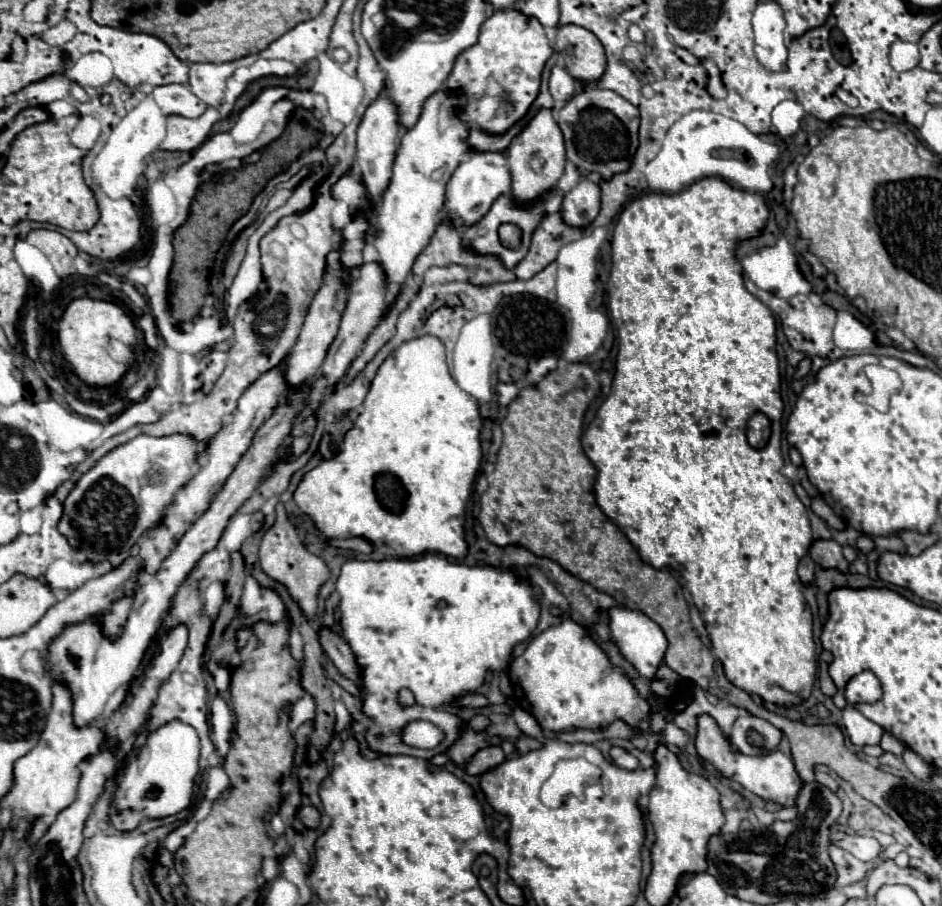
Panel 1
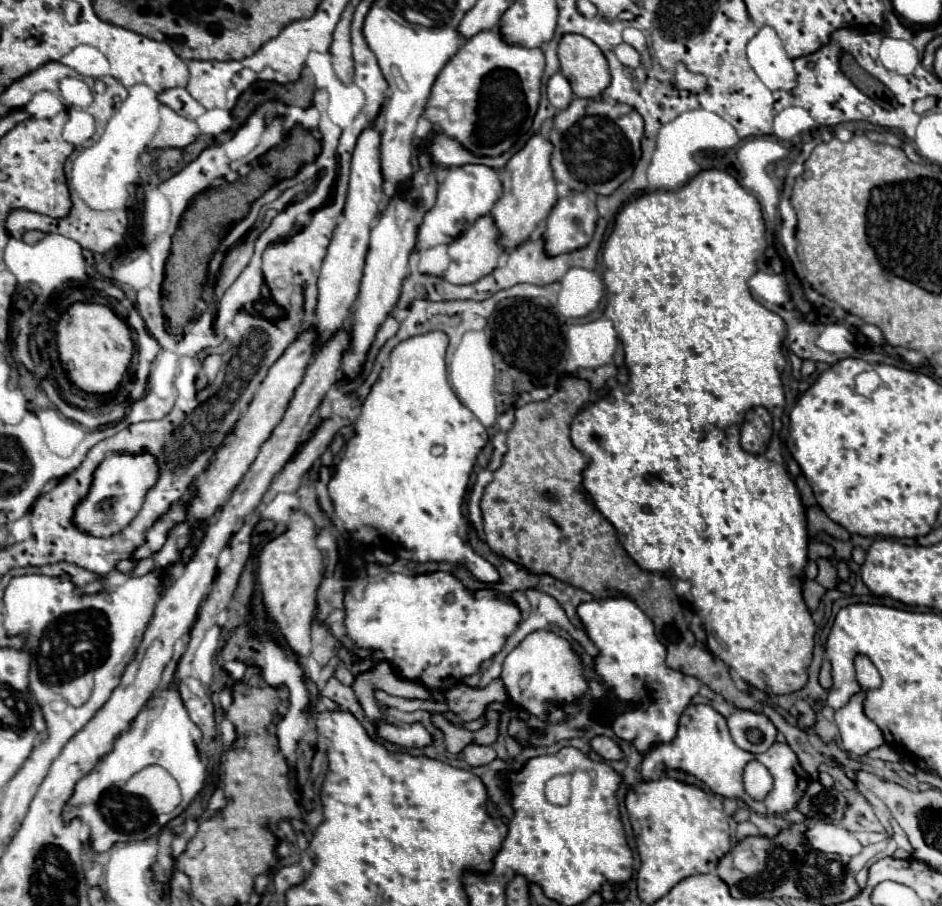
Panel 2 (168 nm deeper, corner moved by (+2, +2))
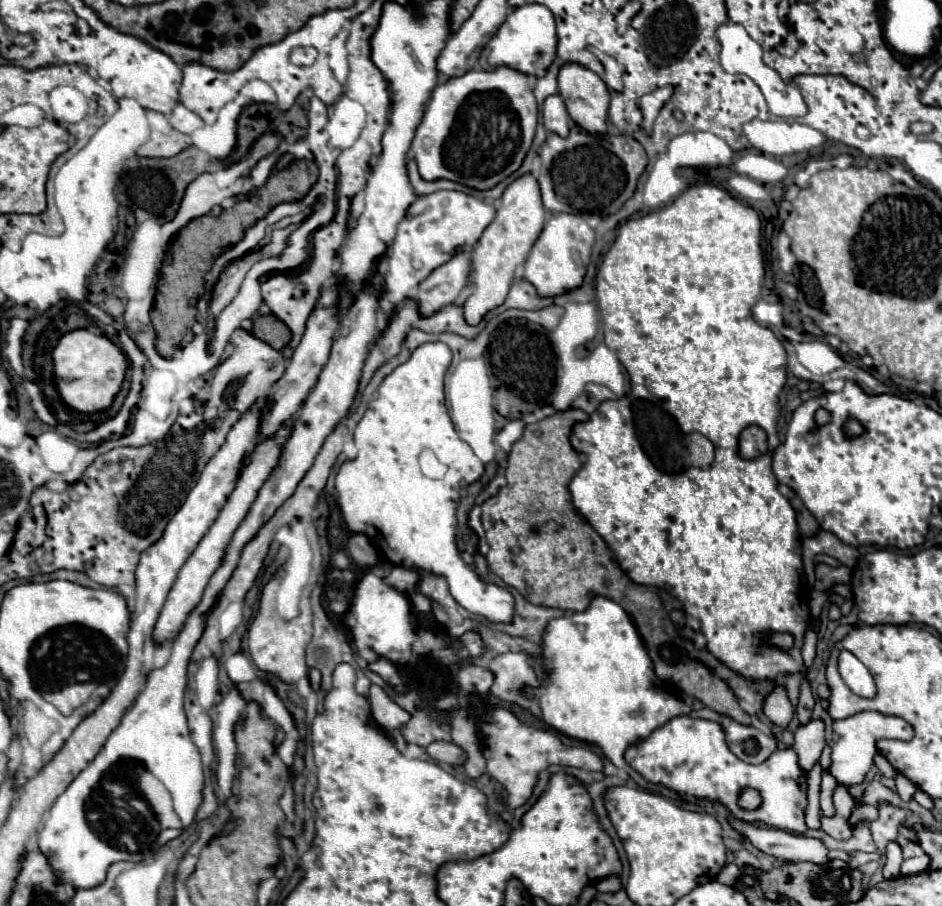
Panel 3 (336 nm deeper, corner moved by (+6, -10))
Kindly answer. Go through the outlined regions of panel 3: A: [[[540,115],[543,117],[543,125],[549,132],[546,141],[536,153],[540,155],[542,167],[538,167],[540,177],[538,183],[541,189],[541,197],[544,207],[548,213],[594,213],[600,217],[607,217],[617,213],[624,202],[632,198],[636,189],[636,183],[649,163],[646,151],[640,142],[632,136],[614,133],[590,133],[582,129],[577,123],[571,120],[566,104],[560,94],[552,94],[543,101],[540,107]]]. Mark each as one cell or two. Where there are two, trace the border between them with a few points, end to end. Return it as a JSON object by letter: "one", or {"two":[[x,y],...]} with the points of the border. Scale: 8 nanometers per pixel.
{"A":{"two":[[571,120],[568,123],[568,133],[565,136],[549,132]]}}

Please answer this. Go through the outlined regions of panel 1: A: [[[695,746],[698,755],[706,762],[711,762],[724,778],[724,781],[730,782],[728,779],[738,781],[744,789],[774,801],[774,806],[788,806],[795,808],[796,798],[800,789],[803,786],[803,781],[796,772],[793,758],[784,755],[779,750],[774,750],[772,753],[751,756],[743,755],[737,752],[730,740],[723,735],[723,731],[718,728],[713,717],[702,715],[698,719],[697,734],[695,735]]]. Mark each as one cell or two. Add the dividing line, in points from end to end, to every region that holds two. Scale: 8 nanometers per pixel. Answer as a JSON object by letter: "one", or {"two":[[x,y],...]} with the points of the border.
{"A":"one"}

